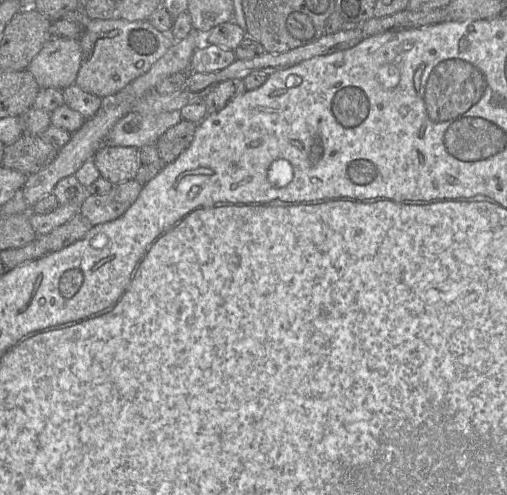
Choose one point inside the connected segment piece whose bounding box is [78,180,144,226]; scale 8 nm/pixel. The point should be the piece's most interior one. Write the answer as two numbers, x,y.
100,209

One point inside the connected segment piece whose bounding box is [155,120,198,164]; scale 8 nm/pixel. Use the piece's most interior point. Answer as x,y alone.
175,140

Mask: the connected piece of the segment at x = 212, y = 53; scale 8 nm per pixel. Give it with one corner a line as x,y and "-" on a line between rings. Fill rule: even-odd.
201,44
193,53
189,72
210,73
222,70
236,60
234,51
213,44

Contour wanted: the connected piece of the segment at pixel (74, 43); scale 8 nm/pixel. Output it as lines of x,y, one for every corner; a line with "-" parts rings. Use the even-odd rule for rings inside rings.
52,37
32,60
28,70
41,88
64,90
75,84
81,62
79,40

